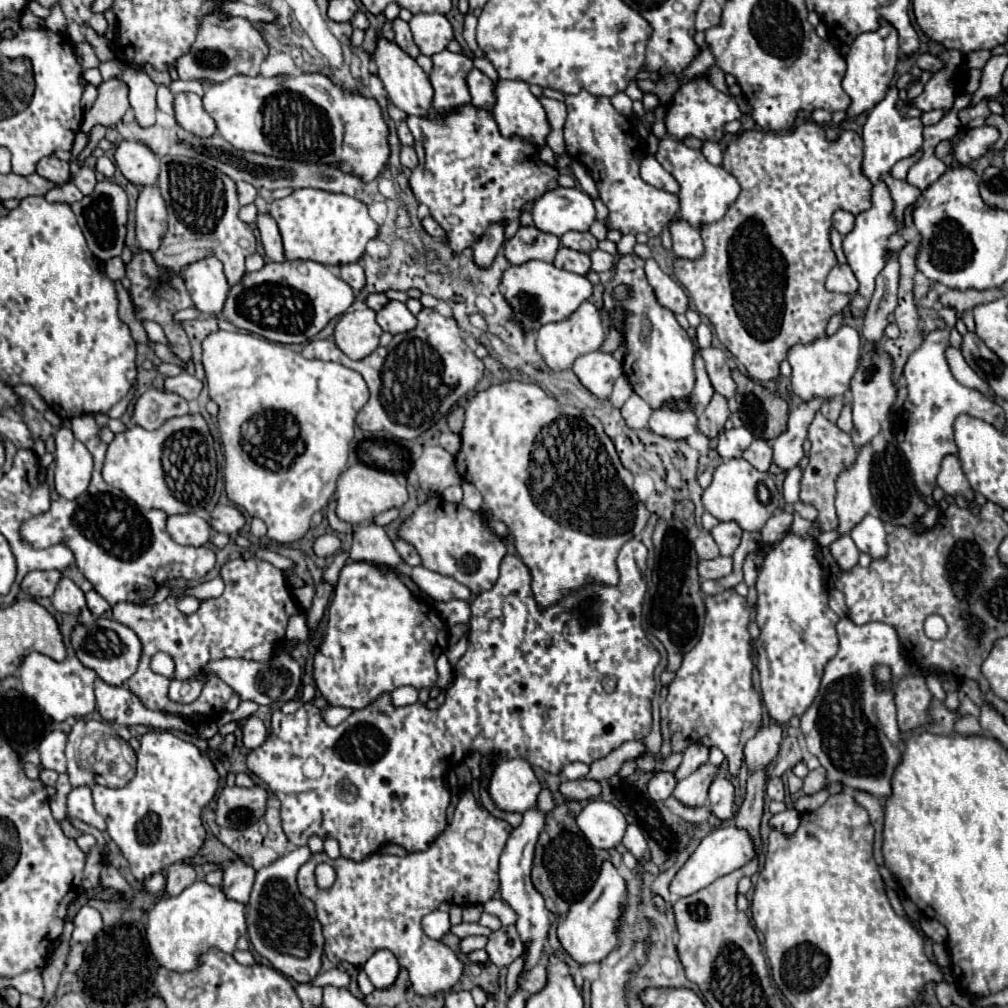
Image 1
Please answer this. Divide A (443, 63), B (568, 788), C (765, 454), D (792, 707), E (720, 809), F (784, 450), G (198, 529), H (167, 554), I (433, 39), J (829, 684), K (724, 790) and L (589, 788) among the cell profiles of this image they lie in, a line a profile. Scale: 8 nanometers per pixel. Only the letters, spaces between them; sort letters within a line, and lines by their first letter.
A
B L
C
D
E K
F
G
H
I
J

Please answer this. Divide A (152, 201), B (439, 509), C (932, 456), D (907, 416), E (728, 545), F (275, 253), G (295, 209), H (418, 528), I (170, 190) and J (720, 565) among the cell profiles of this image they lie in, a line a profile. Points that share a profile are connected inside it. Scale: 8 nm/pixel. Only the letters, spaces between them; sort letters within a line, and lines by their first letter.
A
B H
C D
E
F
G
I
J

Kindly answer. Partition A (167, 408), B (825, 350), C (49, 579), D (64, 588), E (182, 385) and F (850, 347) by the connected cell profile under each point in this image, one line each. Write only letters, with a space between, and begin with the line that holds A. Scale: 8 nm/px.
A
B F
C
D
E

